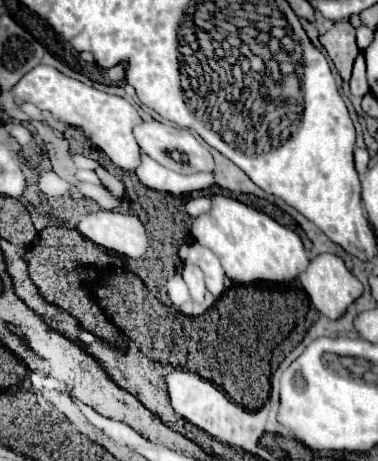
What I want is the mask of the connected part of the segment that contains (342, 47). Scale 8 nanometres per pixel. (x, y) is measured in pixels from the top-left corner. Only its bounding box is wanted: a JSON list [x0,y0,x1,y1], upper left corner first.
[319,21,359,81]

